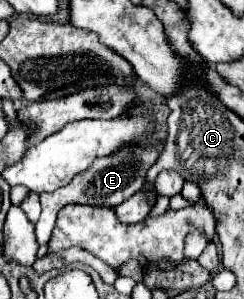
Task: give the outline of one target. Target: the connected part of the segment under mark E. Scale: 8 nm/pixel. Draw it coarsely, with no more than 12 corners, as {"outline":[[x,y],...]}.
{"outline":[[153,143],[93,161],[69,185],[41,193],[39,245],[67,203],[117,207],[145,183]]}

